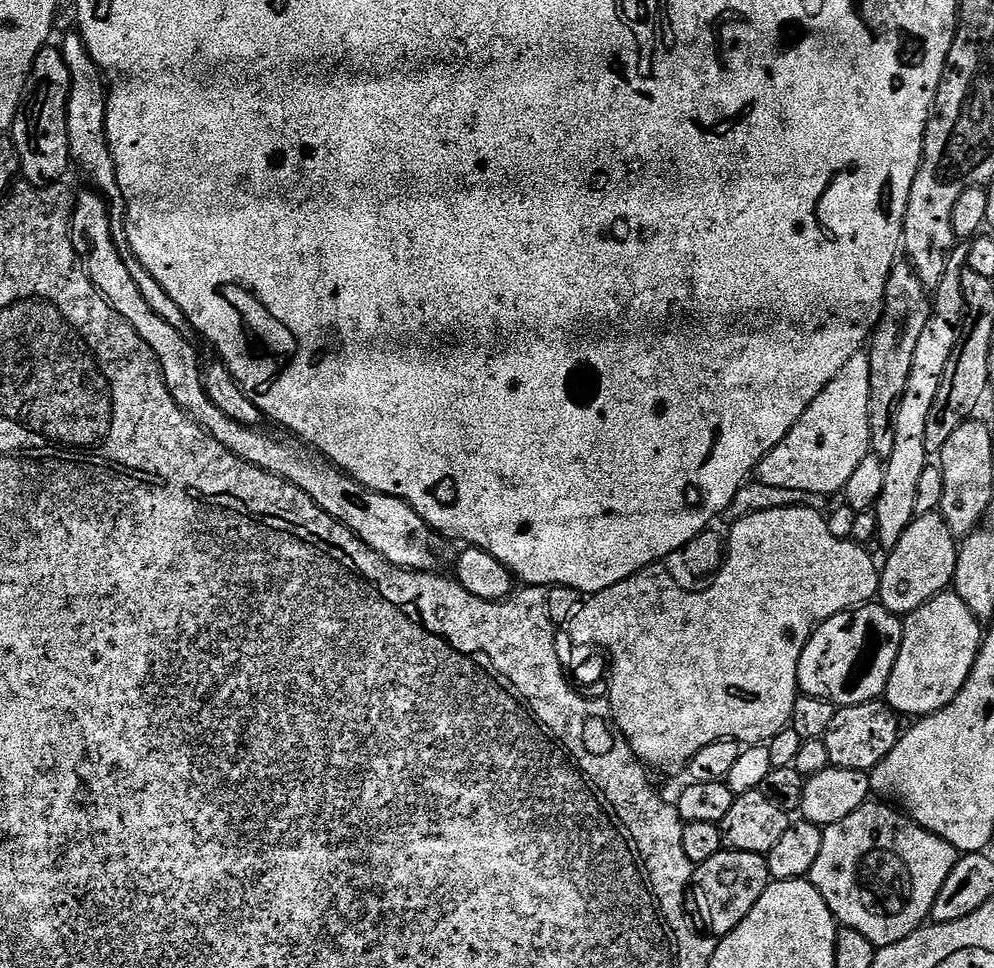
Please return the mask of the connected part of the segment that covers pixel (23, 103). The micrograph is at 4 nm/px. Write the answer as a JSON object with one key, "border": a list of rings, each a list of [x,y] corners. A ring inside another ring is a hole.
{"border":[[[45,46],[34,58],[30,74],[24,83],[20,95],[20,105],[10,129],[10,139],[16,147],[16,156],[20,160],[21,177],[25,176],[27,183],[32,186],[52,186],[67,168],[70,168],[70,153],[68,150],[68,90],[70,76],[64,62],[64,55],[59,47]]]}

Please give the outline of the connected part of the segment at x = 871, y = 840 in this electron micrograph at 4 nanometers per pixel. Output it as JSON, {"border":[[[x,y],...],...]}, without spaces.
{"border":[[[869,802],[858,806],[854,814],[846,814],[842,822],[834,822],[824,828],[822,851],[818,853],[818,862],[814,862],[810,879],[836,917],[837,925],[858,930],[862,938],[879,950],[894,942],[902,942],[925,927],[938,898],[938,890],[942,890],[942,882],[950,878],[950,870],[954,870],[957,859],[956,848],[938,838],[938,834],[916,824],[887,803]]]}

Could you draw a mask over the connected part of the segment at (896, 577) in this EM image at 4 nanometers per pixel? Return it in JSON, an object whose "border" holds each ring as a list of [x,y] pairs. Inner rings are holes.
{"border":[[[939,511],[917,516],[906,526],[906,534],[898,538],[898,546],[891,548],[888,561],[880,568],[879,603],[891,612],[907,614],[933,600],[939,592],[949,591],[956,578],[957,551],[958,538]]]}

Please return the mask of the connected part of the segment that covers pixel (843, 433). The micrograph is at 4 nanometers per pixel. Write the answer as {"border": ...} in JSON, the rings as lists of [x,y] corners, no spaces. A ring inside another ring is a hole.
{"border":[[[861,350],[850,358],[850,362],[846,362],[846,366],[842,366],[842,370],[838,370],[838,374],[834,374],[822,394],[810,402],[806,414],[798,418],[786,438],[782,438],[782,442],[778,442],[778,446],[762,458],[758,469],[759,483],[778,486],[778,490],[802,490],[825,498],[831,497],[831,492],[839,493],[846,482],[850,482],[850,474],[858,470],[858,462],[870,454],[870,406],[870,358],[867,351]]]}

